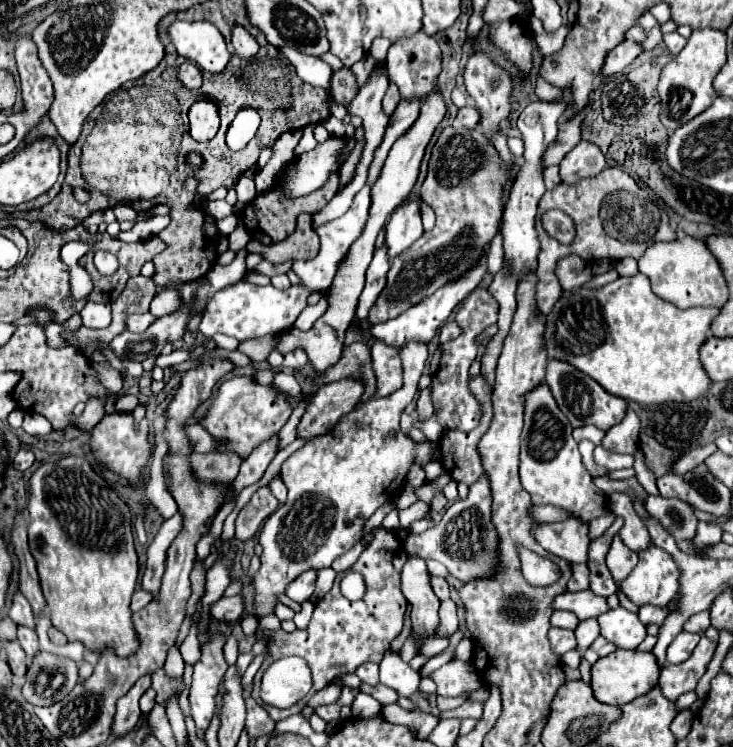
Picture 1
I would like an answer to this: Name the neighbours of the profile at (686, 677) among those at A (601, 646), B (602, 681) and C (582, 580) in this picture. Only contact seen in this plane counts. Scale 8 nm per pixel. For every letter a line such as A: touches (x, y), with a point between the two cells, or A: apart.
A: apart
B: touches (659, 675)
C: apart

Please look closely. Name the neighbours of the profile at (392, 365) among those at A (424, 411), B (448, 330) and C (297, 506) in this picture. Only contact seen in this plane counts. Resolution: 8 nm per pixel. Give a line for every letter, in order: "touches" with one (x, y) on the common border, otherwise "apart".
A: apart
B: apart
C: touches (403, 377)

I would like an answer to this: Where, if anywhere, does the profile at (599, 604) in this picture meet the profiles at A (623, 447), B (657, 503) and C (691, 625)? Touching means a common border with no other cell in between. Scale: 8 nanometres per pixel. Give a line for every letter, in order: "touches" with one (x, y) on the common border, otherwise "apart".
A: apart
B: apart
C: apart

